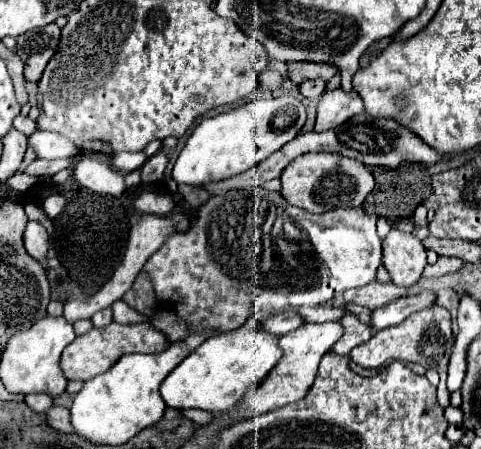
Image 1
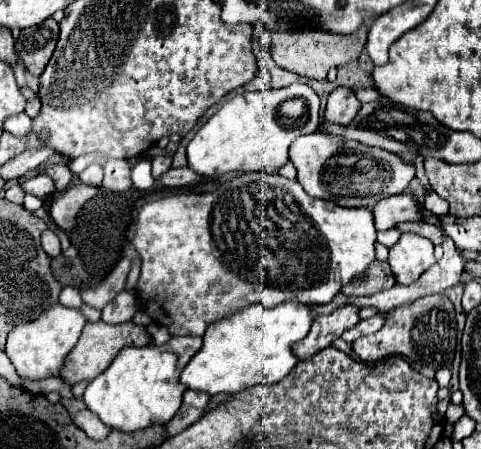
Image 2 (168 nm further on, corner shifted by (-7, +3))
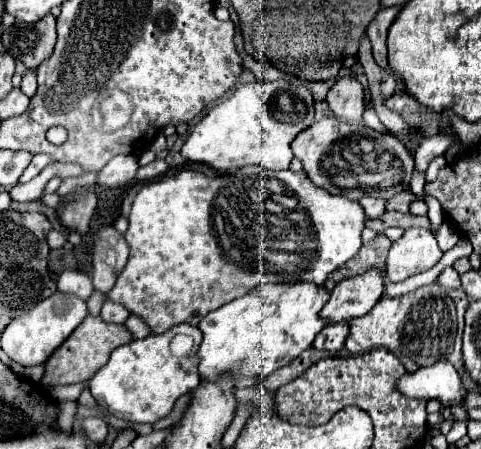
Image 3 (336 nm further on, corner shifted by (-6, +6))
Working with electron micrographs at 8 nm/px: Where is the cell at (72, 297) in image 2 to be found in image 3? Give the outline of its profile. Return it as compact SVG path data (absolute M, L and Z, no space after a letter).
M64 270L60 274L58 290L74 294L74 296L78 296L82 300L88 300L88 296L94 292L90 276L86 276L84 272L76 272L76 270Z

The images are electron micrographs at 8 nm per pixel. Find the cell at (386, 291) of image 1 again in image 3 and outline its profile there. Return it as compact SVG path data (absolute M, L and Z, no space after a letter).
M382 234L370 242L370 244L364 244L358 252L358 256L354 260L350 260L350 264L344 264L342 268L338 268L336 272L332 272L326 280L326 288L332 290L338 282L342 282L344 278L352 278L352 276L360 276L372 268L378 268L380 274L384 276L386 274L386 256L388 256L388 250L390 250L390 240L384 238Z

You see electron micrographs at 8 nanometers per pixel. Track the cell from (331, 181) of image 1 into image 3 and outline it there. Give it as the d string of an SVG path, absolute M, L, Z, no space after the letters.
M322 118L298 134L292 142L292 152L314 184L332 194L346 194L350 200L358 200L366 192L382 198L404 192L408 190L414 170L412 154L394 136L334 118Z

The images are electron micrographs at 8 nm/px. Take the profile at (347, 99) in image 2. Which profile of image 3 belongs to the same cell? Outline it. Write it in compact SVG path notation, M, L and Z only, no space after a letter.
M342 76L328 92L326 102L334 116L342 120L362 120L364 88L354 76Z

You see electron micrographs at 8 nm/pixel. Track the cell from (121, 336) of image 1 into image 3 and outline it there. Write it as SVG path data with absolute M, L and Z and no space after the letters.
M86 316L86 320L76 328L74 334L50 356L50 360L44 364L46 372L42 378L44 386L58 386L58 384L78 384L88 382L110 358L110 352L116 350L122 344L132 342L132 334L124 324L108 324L100 316Z

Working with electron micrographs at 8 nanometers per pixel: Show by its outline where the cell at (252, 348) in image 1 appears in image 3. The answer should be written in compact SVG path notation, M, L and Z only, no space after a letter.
M298 282L298 284L260 284L258 288L254 288L246 296L240 296L240 298L224 304L224 306L220 306L218 310L208 312L202 318L202 322L198 324L202 334L204 334L204 340L202 340L200 350L198 350L200 378L208 380L208 382L216 382L224 374L232 374L234 378L244 378L244 376L266 378L272 372L276 372L278 368L290 364L306 348L310 348L316 334L326 326L326 322L318 314L322 310L322 306L326 304L328 296L330 294L328 294L326 288L318 288L318 286L306 284L306 282Z

